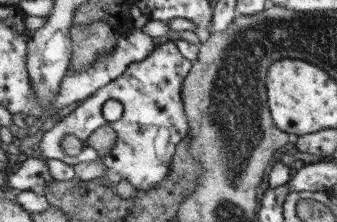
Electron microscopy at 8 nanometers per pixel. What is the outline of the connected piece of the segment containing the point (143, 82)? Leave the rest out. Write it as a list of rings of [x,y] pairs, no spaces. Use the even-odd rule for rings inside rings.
[[[170,39],[170,41],[166,41],[166,43],[162,43],[162,45],[156,45],[156,49],[154,49],[154,51],[152,51],[152,53],[150,53],[150,55],[148,55],[146,59],[142,59],[142,61],[134,61],[134,63],[130,63],[130,65],[126,67],[126,71],[124,71],[124,73],[122,73],[120,77],[116,77],[114,81],[110,81],[108,85],[104,85],[102,89],[98,89],[98,91],[96,91],[94,95],[90,95],[90,97],[86,97],[86,99],[84,99],[84,101],[82,101],[82,103],[80,103],[80,105],[78,105],[76,109],[72,109],[72,111],[70,111],[70,113],[68,113],[68,115],[66,115],[66,117],[64,117],[62,121],[58,121],[58,123],[52,123],[52,125],[48,125],[48,127],[46,127],[46,131],[44,131],[44,135],[42,135],[42,139],[40,139],[40,151],[42,151],[42,155],[44,155],[44,159],[46,159],[46,161],[58,161],[58,163],[64,163],[64,165],[78,165],[78,163],[104,163],[104,167],[106,167],[106,173],[104,173],[104,175],[102,175],[100,179],[102,179],[104,183],[108,183],[108,187],[116,187],[116,185],[118,185],[118,183],[120,183],[122,179],[126,179],[126,181],[128,181],[128,183],[130,183],[130,185],[132,185],[132,187],[134,187],[136,191],[140,191],[140,193],[142,193],[142,191],[150,191],[150,189],[154,189],[154,187],[158,187],[160,183],[164,183],[164,181],[168,179],[168,175],[170,175],[170,171],[172,171],[172,157],[174,157],[174,153],[176,153],[176,147],[178,147],[178,143],[180,143],[180,141],[182,141],[182,139],[184,139],[184,137],[188,135],[188,119],[186,119],[186,113],[184,113],[184,103],[182,103],[182,97],[180,97],[180,93],[182,93],[182,83],[184,83],[184,79],[186,79],[186,75],[190,73],[190,69],[192,69],[192,61],[188,61],[188,59],[184,59],[184,57],[182,57],[182,55],[178,53],[178,49],[176,49],[176,45],[174,45],[174,39]],[[106,101],[118,101],[118,103],[122,105],[122,109],[124,109],[124,111],[122,111],[122,115],[120,115],[120,119],[118,119],[118,121],[112,121],[112,123],[108,123],[108,121],[106,121],[106,119],[102,117],[102,105],[104,105]],[[100,125],[110,125],[110,127],[114,129],[114,133],[116,133],[116,143],[114,143],[114,147],[112,147],[112,149],[110,149],[110,151],[108,151],[106,155],[102,155],[102,159],[100,159],[100,157],[96,155],[96,151],[94,151],[92,147],[82,147],[82,151],[80,151],[80,153],[78,153],[78,155],[76,155],[74,159],[62,159],[62,149],[60,149],[60,139],[62,139],[62,137],[64,137],[66,133],[68,133],[68,135],[74,135],[74,137],[78,137],[78,139],[86,139],[86,137],[88,137],[88,135],[90,135],[90,133],[92,133],[92,131],[94,131],[96,127],[100,127]]]

